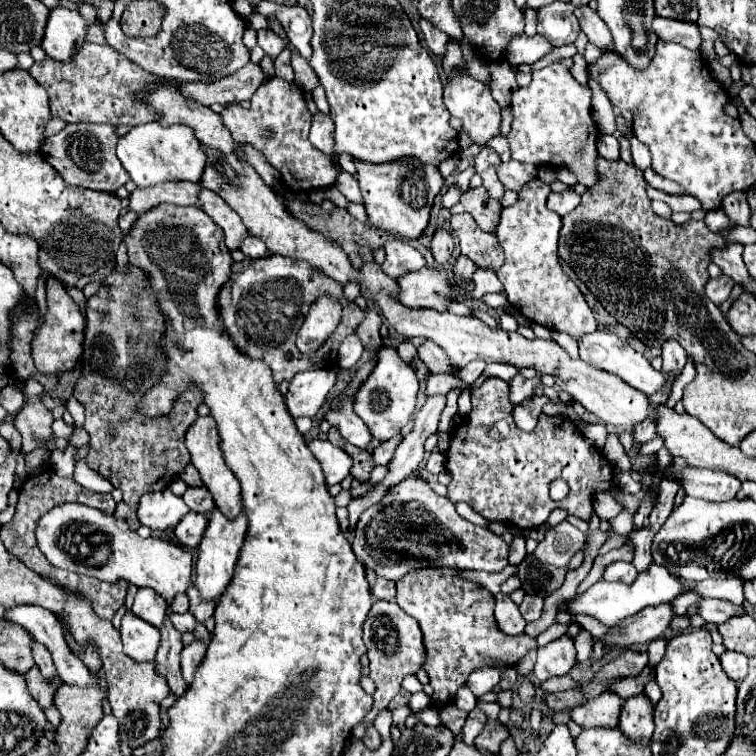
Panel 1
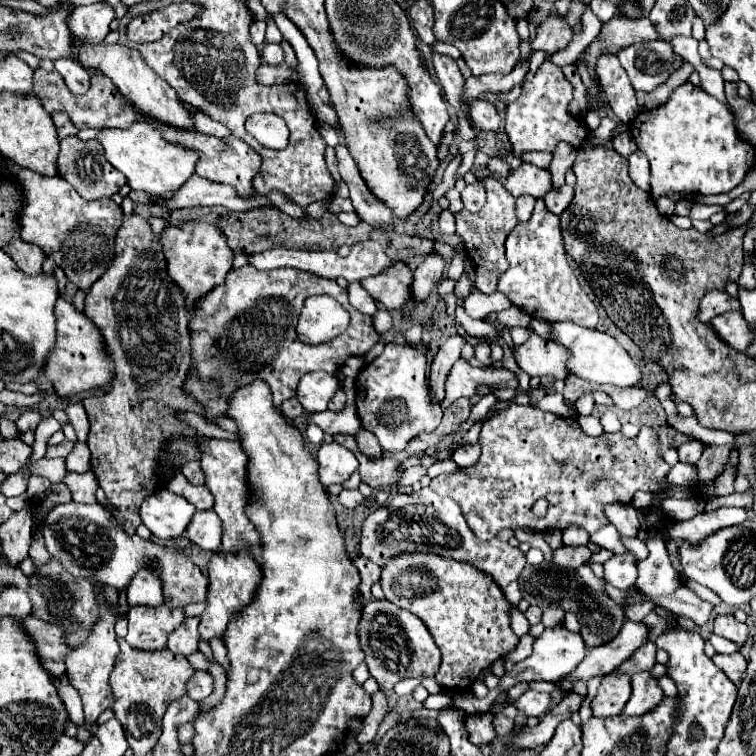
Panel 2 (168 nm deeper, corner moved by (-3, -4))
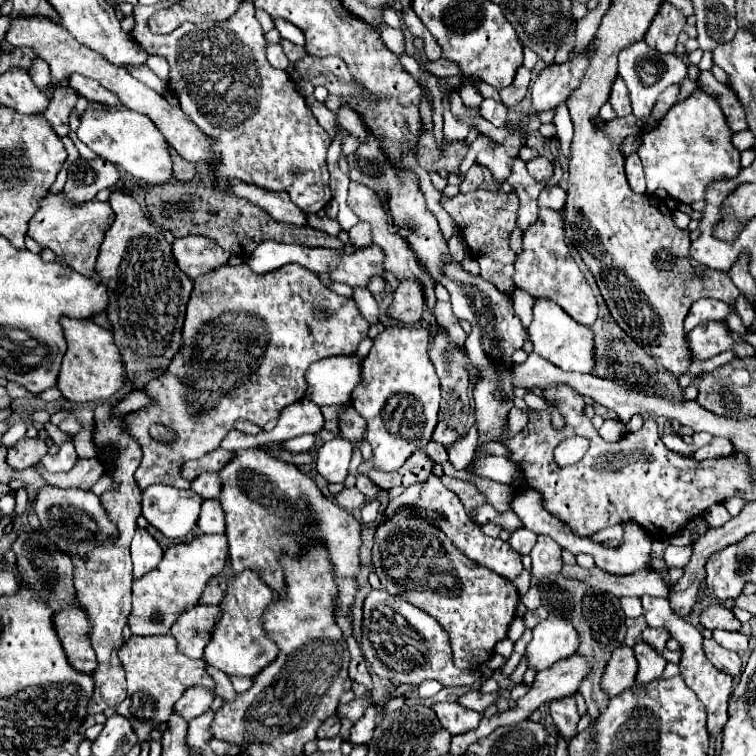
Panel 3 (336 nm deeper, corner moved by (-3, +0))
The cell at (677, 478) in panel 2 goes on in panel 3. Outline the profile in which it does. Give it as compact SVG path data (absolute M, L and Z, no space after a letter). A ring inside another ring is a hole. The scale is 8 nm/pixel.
M714 439L708 447L702 447L702 449L698 449L692 457L694 459L716 459L716 457L728 457L728 455L732 455L732 443L728 441L728 439Z

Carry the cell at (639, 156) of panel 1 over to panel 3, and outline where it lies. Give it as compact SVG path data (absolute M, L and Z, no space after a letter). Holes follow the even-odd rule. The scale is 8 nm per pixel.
M630 153L626 157L626 177L630 187L636 193L646 193L646 179L644 179L644 169L642 169L642 161L638 153Z

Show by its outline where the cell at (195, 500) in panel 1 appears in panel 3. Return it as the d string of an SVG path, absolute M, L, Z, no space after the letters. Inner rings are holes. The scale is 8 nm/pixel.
M202 473L192 481L192 491L202 499L216 499L220 495L220 479L214 473Z

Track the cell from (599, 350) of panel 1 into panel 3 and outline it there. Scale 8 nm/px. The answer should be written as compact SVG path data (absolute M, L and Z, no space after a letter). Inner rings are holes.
M544 299L534 301L534 319L532 325L528 327L528 339L534 345L534 353L538 353L540 357L548 359L550 363L554 363L564 371L594 373L598 367L592 329L574 321L568 313L564 313L564 309L560 309L552 301L544 301Z

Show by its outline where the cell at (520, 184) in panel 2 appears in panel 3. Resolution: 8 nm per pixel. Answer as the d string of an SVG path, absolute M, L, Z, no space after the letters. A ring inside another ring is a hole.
M534 157L532 161L526 163L526 169L528 169L528 173L530 173L536 181L548 179L548 177L552 175L552 171L554 171L552 163L550 163L546 157Z

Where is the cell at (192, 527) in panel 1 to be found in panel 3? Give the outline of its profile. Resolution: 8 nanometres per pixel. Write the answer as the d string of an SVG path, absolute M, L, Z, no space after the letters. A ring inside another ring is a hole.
M208 499L202 503L202 511L198 517L198 533L200 535L224 533L224 511L220 509L220 501Z

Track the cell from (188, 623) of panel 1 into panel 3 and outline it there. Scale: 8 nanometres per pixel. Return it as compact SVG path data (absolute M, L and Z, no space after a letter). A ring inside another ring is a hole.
M196 605L196 609L182 613L182 617L172 625L172 637L176 639L178 649L192 659L202 659L204 647L208 645L210 631L218 615L218 607L206 605Z

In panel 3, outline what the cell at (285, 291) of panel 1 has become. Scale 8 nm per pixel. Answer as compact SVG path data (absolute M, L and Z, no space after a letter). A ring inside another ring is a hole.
M226 263L212 273L196 277L182 329L182 353L178 353L168 367L168 377L160 377L146 385L144 391L154 399L154 405L134 411L124 419L126 429L140 441L144 453L136 471L138 487L146 489L148 485L160 483L190 489L190 481L182 479L180 473L186 461L200 459L212 449L218 449L236 419L246 419L260 427L270 419L278 419L284 407L304 397L304 373L308 365L324 357L356 353L360 341L368 337L368 329L370 323L360 315L354 299L334 293L316 277L316 273L300 269L300 265L284 265L284 269L256 275L248 265L234 267ZM322 309L330 311L332 319L316 319L314 315ZM154 423L168 427L174 433L174 439L170 443L152 439L148 429Z

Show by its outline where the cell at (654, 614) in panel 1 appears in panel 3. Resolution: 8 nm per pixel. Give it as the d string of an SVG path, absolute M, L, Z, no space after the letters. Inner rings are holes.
M574 653L572 657L568 657L568 659L564 659L564 661L558 661L556 665L552 665L552 667L548 667L548 669L544 669L544 671L538 671L538 675L536 675L536 679L534 679L534 683L532 683L532 689L530 689L522 699L516 701L516 707L514 707L514 709L510 709L510 711L502 713L502 715L494 715L494 717L490 717L490 719L482 717L480 725L478 725L476 729L472 729L472 733L454 735L448 753L450 753L450 755L464 755L472 743L484 739L484 737L490 735L496 727L500 727L500 725L514 725L514 723L518 723L518 721L528 719L528 715L530 715L534 709L538 709L542 703L552 703L552 701L558 701L558 699L566 699L566 697L576 695L580 683L588 677L588 673L592 673L592 665L588 663L588 659L586 659L584 655L578 655L578 653Z

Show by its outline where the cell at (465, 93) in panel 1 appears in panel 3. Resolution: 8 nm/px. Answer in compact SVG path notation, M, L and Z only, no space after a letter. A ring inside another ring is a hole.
M484 99L482 105L480 105L480 115L494 123L496 127L504 125L506 123L506 113L508 113L508 107L502 103L502 101L494 101L494 99Z

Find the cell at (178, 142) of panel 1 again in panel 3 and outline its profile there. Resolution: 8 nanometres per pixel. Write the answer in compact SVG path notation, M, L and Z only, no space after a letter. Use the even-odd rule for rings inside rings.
M120 109L120 111L90 111L82 115L78 127L78 139L88 145L98 157L112 161L114 165L122 165L122 169L138 181L148 185L164 185L174 179L172 171L172 155L164 135L156 129L156 125L134 111Z

